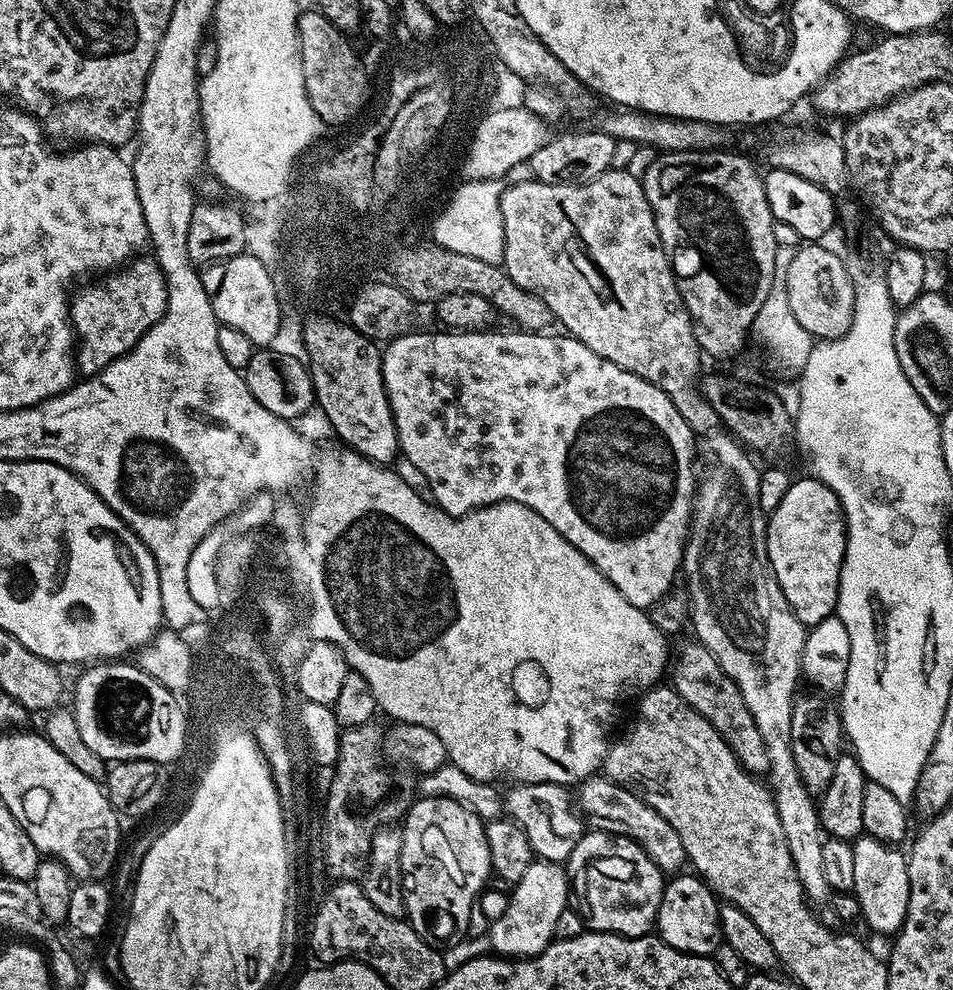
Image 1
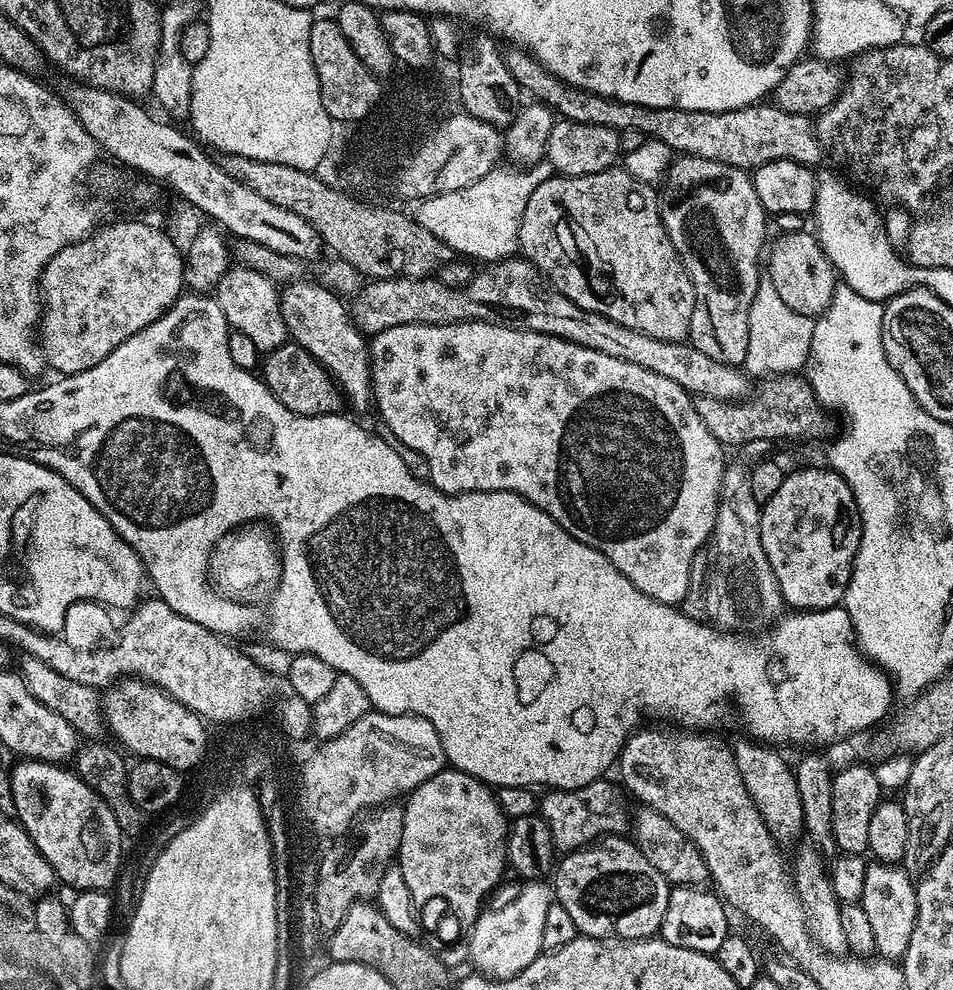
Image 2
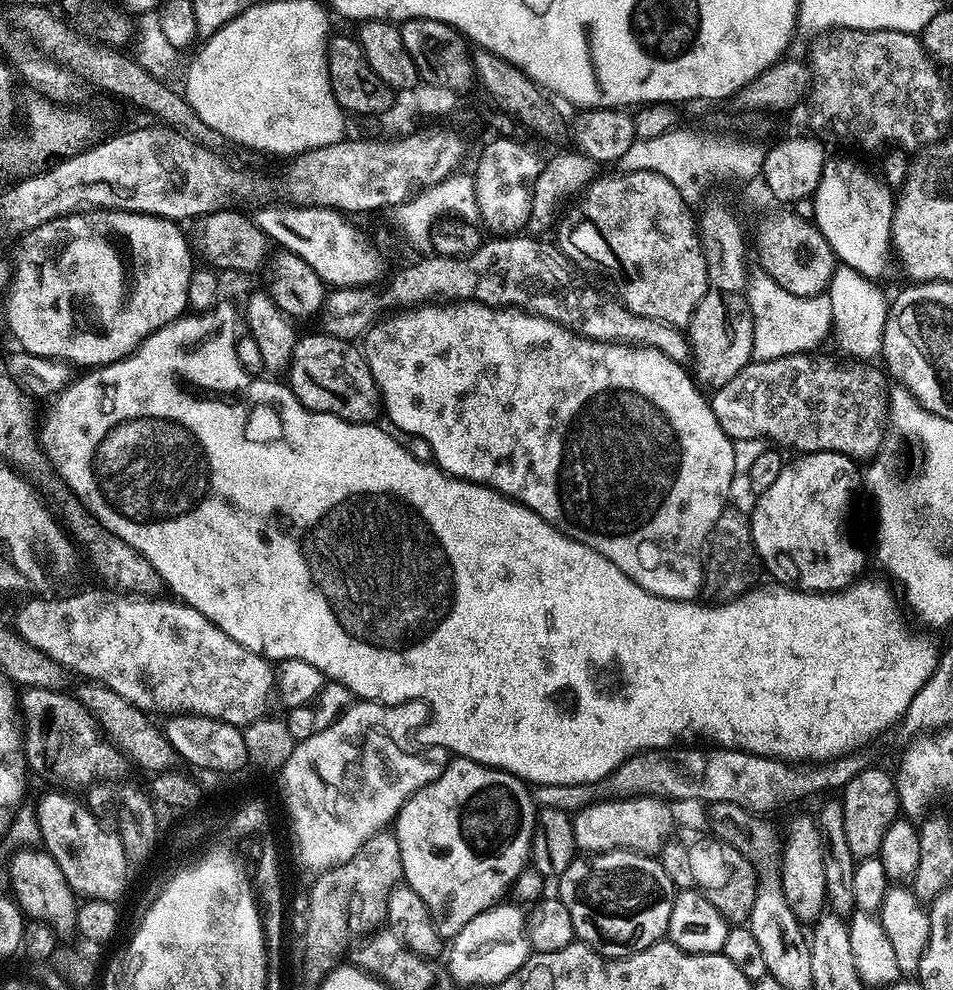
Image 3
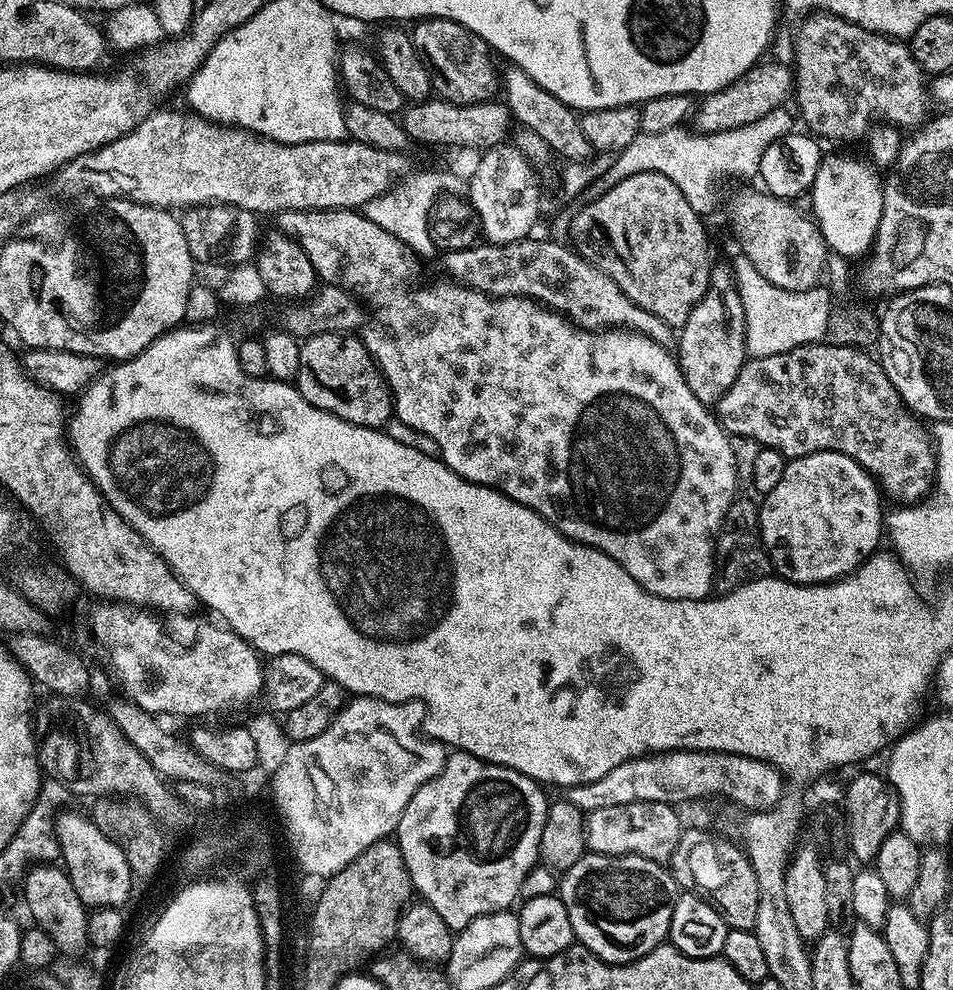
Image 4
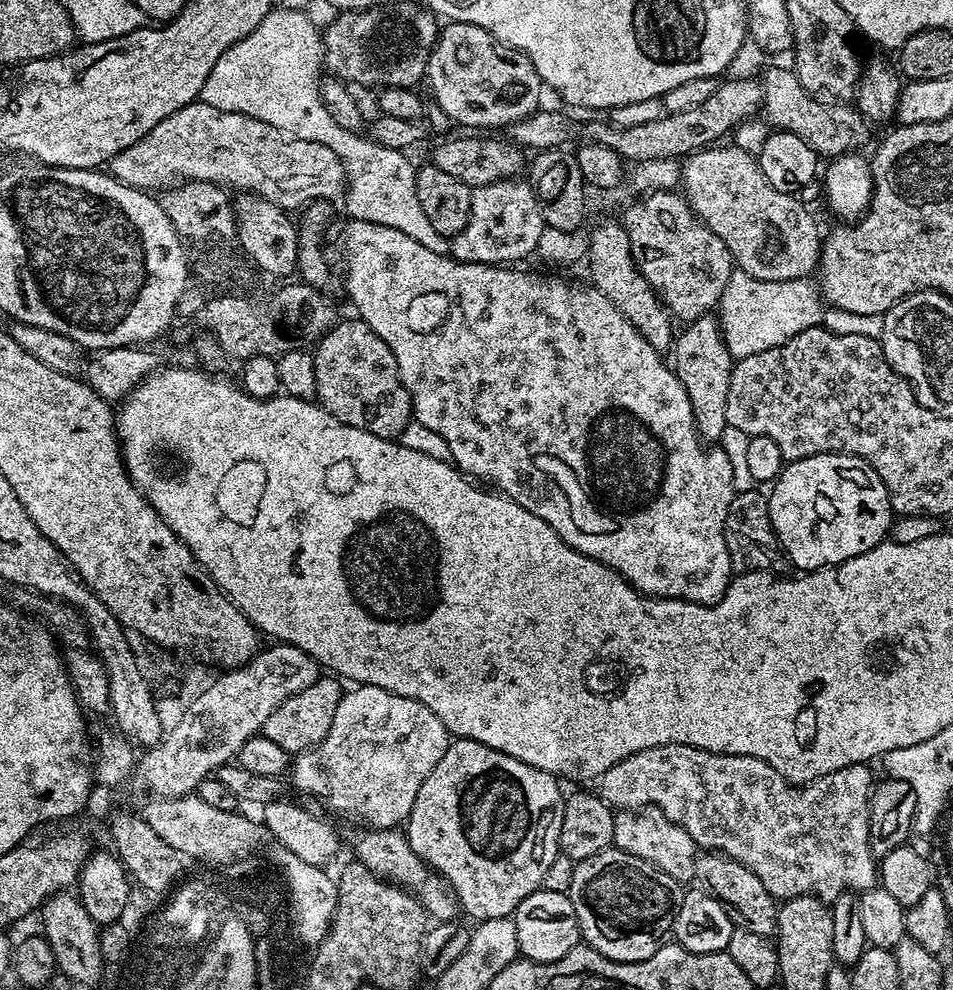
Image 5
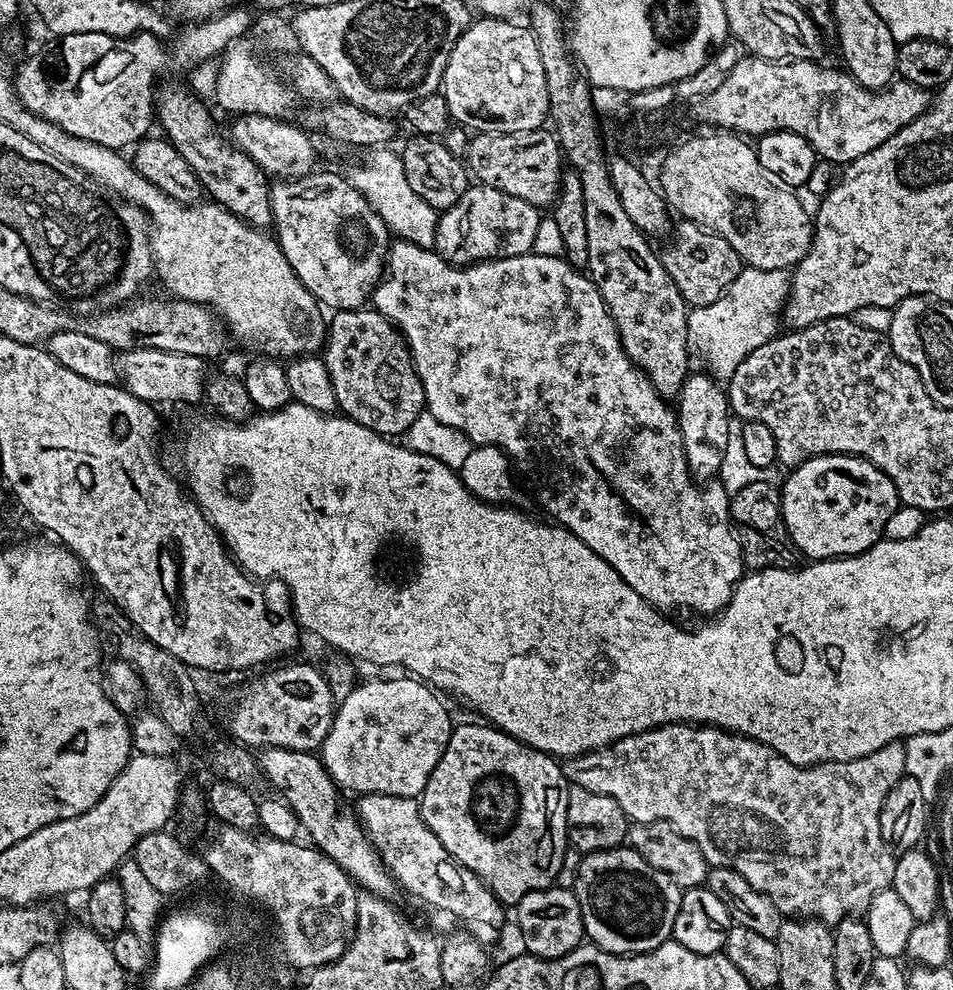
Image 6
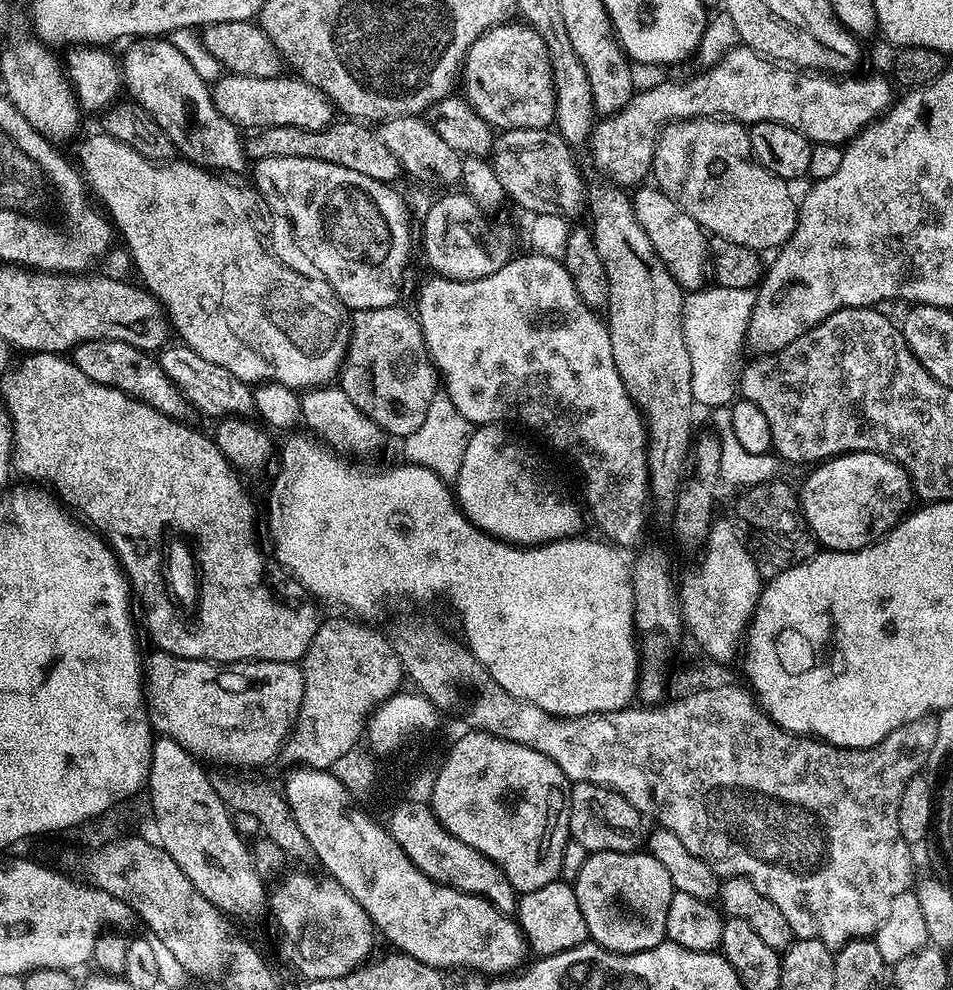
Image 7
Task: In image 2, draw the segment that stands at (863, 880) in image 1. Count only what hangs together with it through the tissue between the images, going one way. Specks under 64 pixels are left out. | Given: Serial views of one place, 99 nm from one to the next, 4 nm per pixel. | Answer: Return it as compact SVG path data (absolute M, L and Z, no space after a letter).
M869 863L858 901L862 910L866 910L870 931L874 934L876 952L884 960L893 962L903 961L916 921L916 886L913 877L908 877L902 869L903 867L894 864Z

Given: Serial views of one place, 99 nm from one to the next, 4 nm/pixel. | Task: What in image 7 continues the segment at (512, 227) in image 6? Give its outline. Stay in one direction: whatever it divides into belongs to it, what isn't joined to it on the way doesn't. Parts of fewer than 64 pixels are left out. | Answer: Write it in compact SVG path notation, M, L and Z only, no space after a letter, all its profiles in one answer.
M456 191L440 194L424 216L424 256L435 275L451 280L486 278L513 259L517 251L516 232L508 224L491 220L489 213L471 197Z

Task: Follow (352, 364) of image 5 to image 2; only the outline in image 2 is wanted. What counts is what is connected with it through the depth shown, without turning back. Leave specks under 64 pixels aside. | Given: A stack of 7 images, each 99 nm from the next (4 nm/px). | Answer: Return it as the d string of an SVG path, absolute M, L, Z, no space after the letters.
M285 342L282 347L275 348L263 357L262 379L278 402L282 402L286 410L294 410L294 414L326 416L341 411L342 393L336 381L305 348L294 342Z

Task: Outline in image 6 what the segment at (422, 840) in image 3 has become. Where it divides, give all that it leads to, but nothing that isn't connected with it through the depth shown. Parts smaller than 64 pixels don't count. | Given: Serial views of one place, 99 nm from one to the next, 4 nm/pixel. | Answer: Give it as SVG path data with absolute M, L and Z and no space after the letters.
M487 722L453 727L448 748L418 797L420 813L456 863L470 870L505 906L515 906L526 894L556 883L564 852L570 848L566 802L570 781L557 757L548 756L507 736Z

